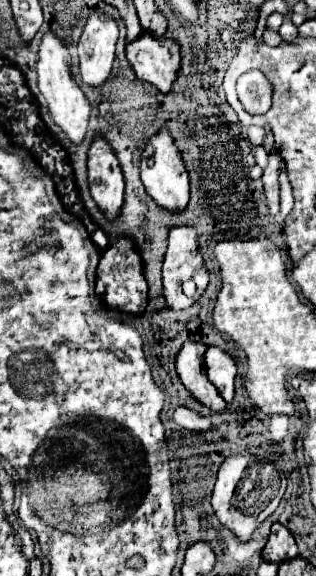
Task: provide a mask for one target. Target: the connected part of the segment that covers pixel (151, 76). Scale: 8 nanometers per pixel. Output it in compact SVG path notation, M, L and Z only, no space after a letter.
M138 36L126 46L126 58L138 80L150 82L162 94L170 92L170 86L180 70L180 48L176 42Z

